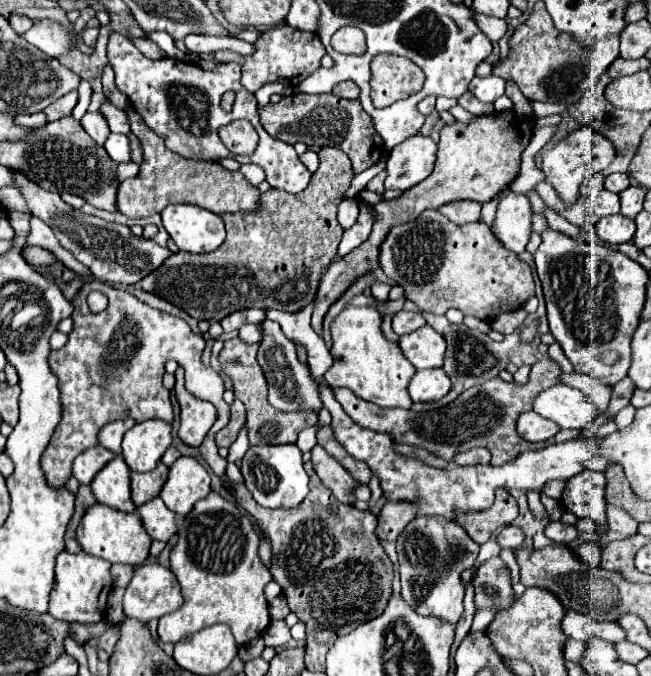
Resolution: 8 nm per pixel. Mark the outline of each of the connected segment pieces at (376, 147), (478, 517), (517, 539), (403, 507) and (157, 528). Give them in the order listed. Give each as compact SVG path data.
M291 94L283 96L277 104L259 106L259 116L265 132L281 142L305 142L309 148L339 146L351 160L353 172L359 174L371 168L383 156L381 136L373 128L371 116L363 110L359 100L337 98L335 94Z
M497 490L497 498L495 504L485 510L485 512L477 512L477 514L467 514L457 518L457 522L461 522L461 526L465 528L465 532L479 544L487 542L491 538L491 534L501 528L511 524L517 518L519 510L517 510L517 500L507 492L507 490Z
M515 526L503 528L501 534L497 536L497 544L499 544L501 548L517 548L521 542L523 542L523 534L521 534L521 530L515 528Z
M387 502L379 512L375 534L379 540L395 542L401 530L415 518L417 506L409 502Z
M157 496L149 502L145 502L143 506L137 508L137 514L143 522L145 532L151 534L153 540L163 540L167 542L175 530L177 530L177 522L175 522L175 512L171 512L163 500Z

